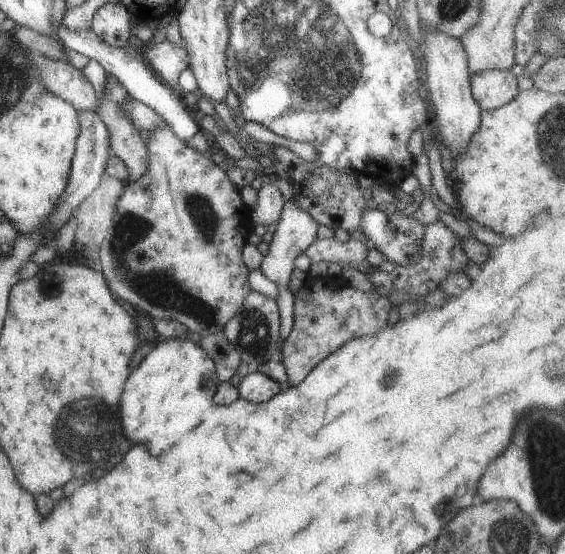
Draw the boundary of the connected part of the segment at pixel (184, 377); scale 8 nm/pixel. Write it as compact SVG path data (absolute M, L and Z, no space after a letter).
M197 337L160 340L124 385L120 411L126 437L150 449L154 457L172 449L186 433L204 423L218 385L214 359L198 345Z

